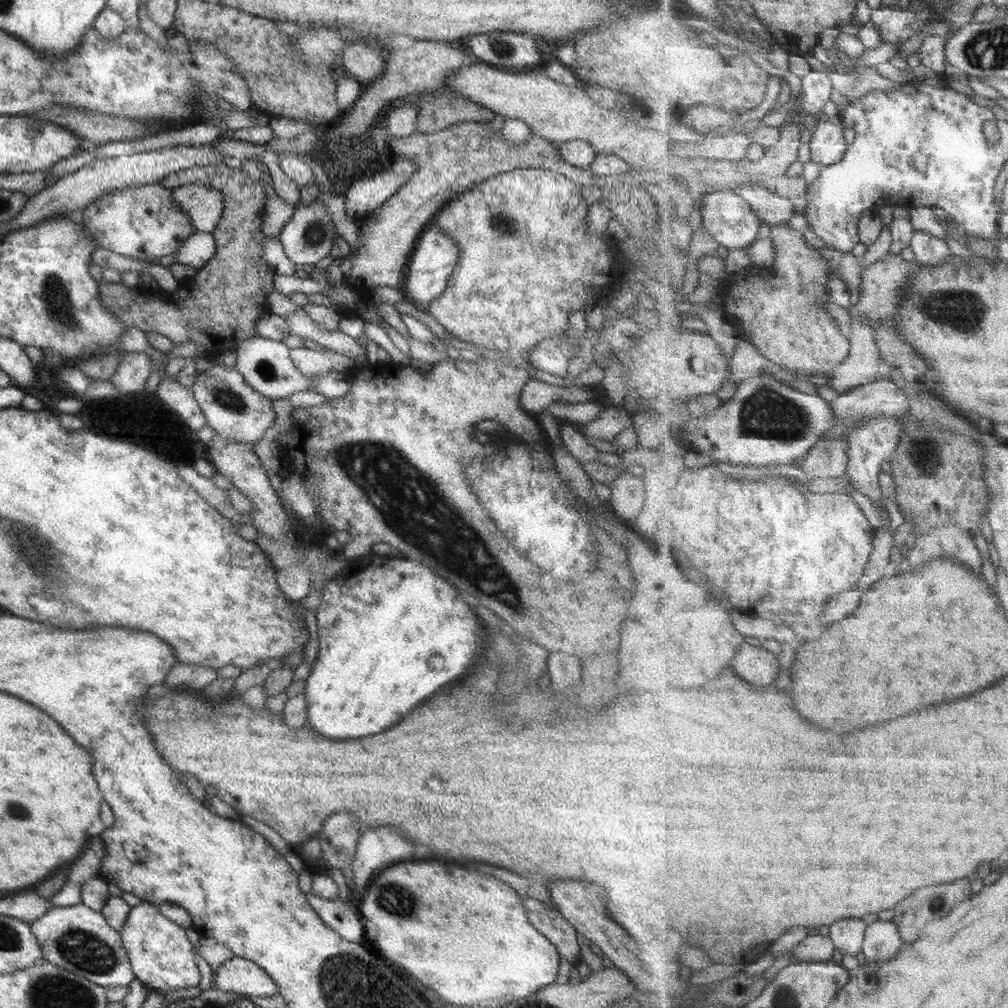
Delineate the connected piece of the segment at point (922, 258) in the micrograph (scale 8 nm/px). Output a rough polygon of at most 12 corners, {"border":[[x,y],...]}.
{"border":[[920,230],[910,246],[929,268],[953,258],[944,239]]}

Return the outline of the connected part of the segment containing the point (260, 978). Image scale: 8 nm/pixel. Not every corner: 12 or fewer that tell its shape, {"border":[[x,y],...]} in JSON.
{"border":[[231,957],[213,973],[212,988],[244,996],[273,996],[269,975]]}

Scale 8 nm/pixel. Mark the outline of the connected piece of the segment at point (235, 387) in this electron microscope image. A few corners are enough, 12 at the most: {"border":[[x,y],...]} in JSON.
{"border":[[211,363],[193,398],[221,438],[252,447],[273,430],[273,401]]}

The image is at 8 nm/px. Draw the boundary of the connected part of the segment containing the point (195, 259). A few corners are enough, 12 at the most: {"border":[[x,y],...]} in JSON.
{"border":[[195,231],[170,255],[199,269],[213,258],[211,233]]}

